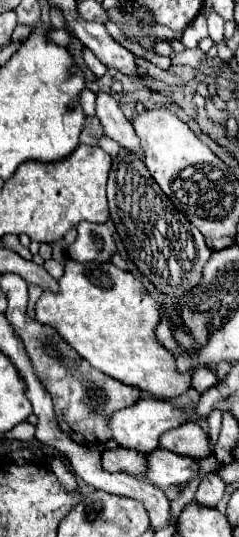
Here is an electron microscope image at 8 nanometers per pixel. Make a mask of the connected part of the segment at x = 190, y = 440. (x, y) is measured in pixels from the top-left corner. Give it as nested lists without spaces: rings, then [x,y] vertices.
[[[186,422],[186,426],[178,426],[178,430],[168,430],[166,434],[162,434],[160,448],[192,458],[204,458],[212,452],[208,434],[204,434],[204,430],[196,422]]]

